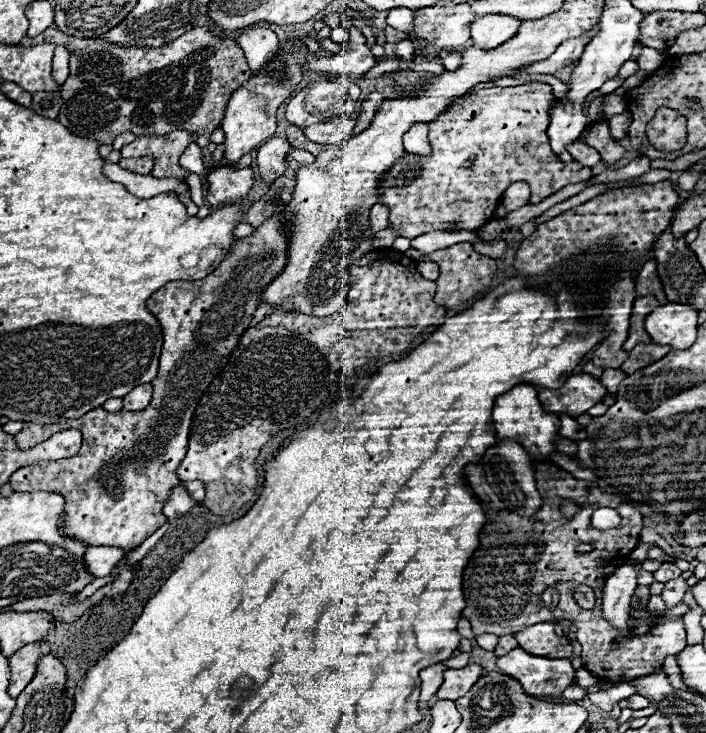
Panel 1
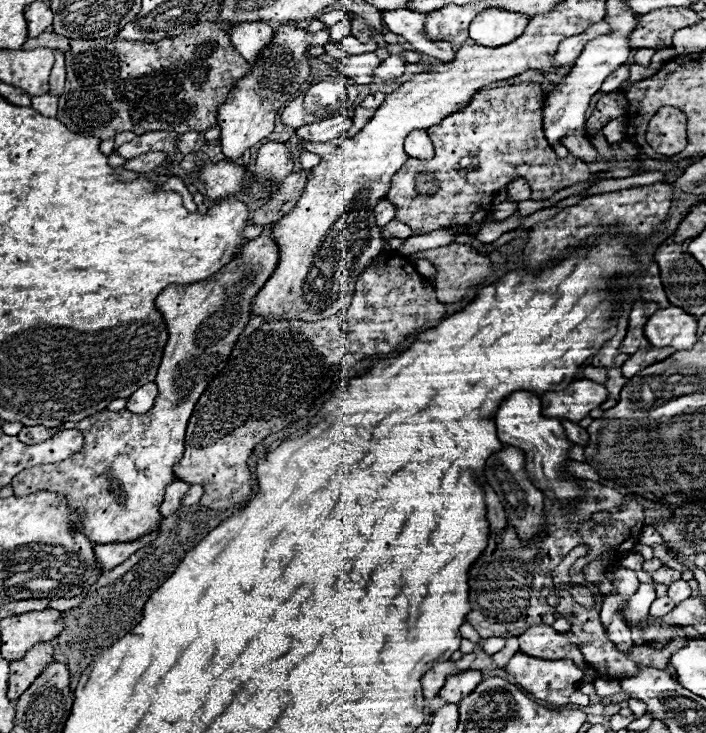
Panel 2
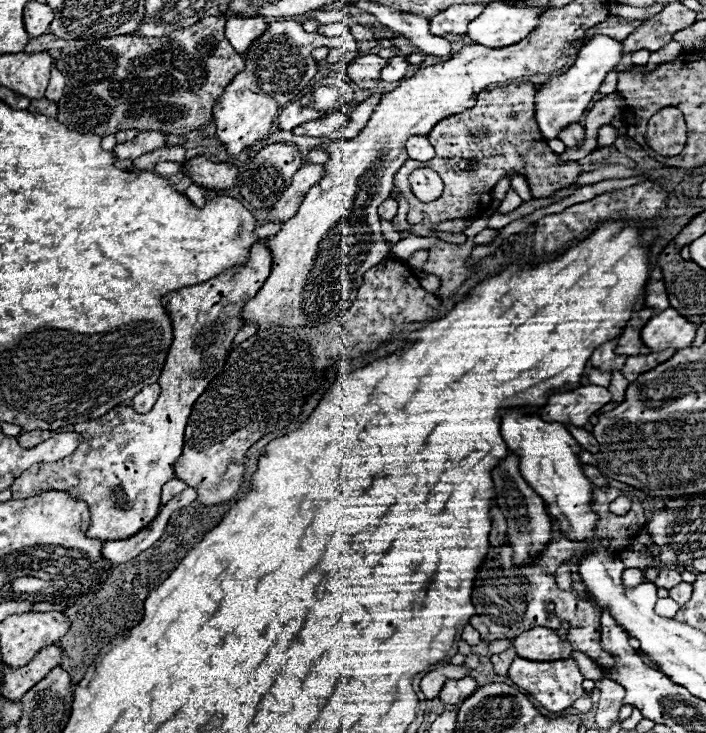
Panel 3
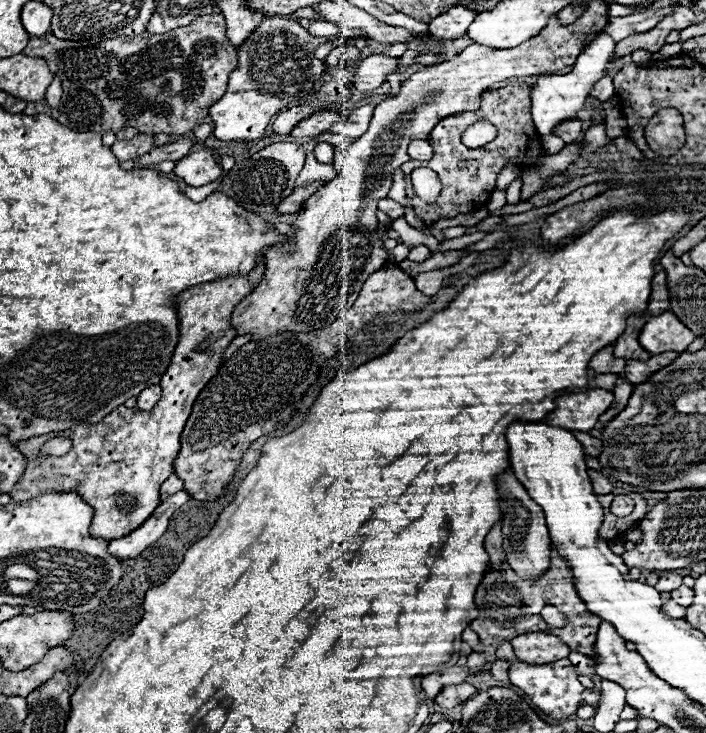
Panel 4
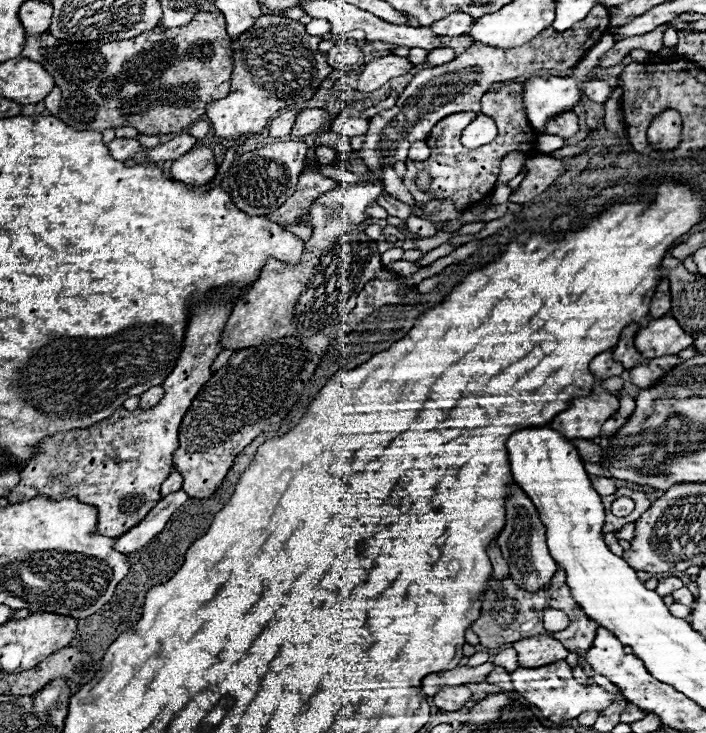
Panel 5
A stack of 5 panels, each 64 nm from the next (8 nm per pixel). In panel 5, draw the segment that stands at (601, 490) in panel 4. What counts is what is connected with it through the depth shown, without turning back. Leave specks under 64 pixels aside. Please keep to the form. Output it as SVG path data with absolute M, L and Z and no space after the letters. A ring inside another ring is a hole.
M590 476L590 480L592 480L592 486L596 488L596 492L600 494L600 496L610 496L610 494L614 494L616 492L616 486L614 486L614 482L610 480L610 478L594 478L594 476Z

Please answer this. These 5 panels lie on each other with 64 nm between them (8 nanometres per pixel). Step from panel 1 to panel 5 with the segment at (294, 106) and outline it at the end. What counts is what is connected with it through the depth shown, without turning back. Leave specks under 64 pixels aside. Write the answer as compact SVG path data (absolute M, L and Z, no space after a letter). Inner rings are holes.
M288 110L288 112L280 114L280 116L278 116L278 118L274 118L274 120L270 122L270 126L268 126L270 136L274 136L274 138L288 136L288 134L290 134L290 130L292 130L294 120L296 120L296 110Z

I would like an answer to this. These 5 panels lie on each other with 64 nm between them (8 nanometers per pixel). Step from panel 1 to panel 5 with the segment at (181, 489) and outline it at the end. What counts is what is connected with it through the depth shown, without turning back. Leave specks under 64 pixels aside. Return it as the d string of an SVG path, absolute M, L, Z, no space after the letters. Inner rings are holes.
M174 470L174 472L170 472L168 480L162 484L162 494L172 494L172 492L176 492L180 488L182 488L182 476Z

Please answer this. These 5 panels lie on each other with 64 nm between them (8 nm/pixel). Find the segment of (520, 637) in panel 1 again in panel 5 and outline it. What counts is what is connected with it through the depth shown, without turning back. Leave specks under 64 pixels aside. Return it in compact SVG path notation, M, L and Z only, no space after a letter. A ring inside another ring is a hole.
M546 634L522 638L514 642L514 650L518 652L520 666L546 666L548 662L556 662L568 656L568 650L562 646L562 642Z

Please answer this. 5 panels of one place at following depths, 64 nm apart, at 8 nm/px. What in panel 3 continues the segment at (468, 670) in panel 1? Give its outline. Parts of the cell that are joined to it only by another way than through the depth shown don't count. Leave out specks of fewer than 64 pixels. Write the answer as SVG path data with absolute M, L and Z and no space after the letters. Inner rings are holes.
M470 676L462 678L462 680L448 680L444 684L444 688L440 690L438 698L442 700L444 706L454 706L454 704L464 702L464 698L472 696L472 692L476 692L476 688L478 688L478 684Z

